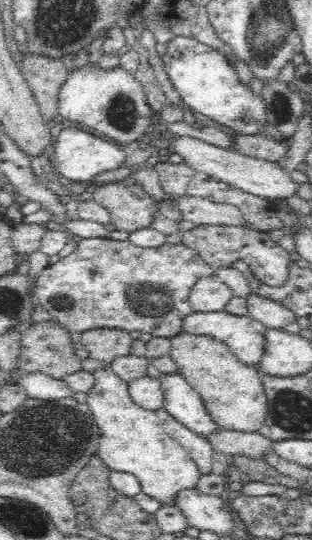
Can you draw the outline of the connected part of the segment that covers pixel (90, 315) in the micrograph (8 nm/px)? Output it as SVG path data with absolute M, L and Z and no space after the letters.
M111 239L107 240L107 250L101 254L91 248L87 252L78 248L70 256L42 270L35 286L35 299L51 315L52 320L61 324L69 333L111 328L171 339L182 332L183 320L195 312L189 303L191 290L199 280L211 278L214 274L213 269L183 243L139 248L129 240Z

